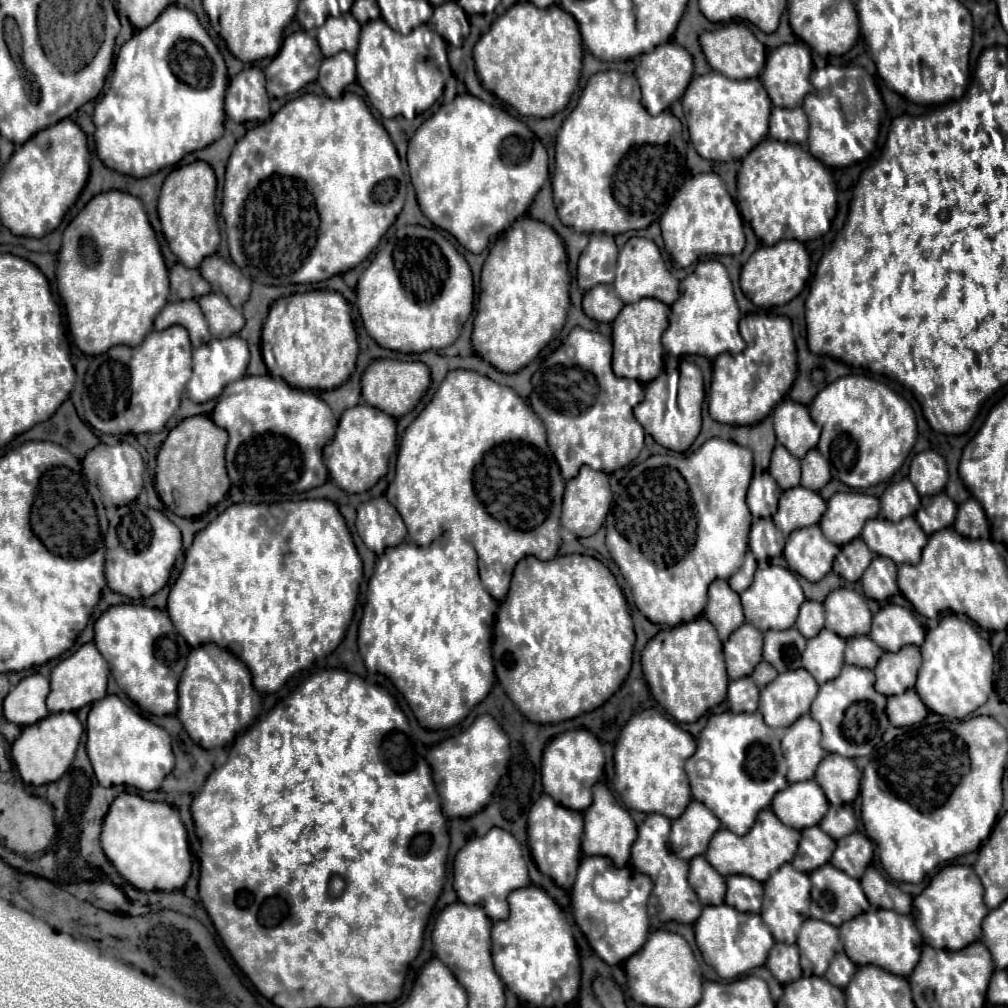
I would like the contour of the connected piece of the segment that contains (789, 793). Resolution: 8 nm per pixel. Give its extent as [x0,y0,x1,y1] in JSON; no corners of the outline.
[770,779,828,831]

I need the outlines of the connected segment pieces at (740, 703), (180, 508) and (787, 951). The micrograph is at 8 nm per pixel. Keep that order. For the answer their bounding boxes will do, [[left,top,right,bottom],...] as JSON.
[[728,677,758,713],[156,415,230,517],[766,943,802,983]]

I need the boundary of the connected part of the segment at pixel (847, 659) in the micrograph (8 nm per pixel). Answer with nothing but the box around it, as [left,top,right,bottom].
[844,637,884,669]

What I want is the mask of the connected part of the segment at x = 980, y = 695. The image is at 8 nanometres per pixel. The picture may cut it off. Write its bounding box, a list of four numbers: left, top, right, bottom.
[916,615,994,719]

